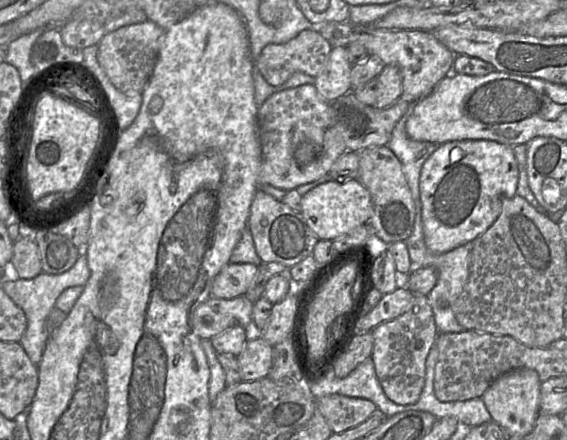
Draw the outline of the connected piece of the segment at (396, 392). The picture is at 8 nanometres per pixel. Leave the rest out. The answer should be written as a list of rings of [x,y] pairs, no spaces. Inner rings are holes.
[[[414,294],[414,301],[408,311],[376,326],[371,333],[374,339],[371,358],[386,396],[399,405],[416,403],[424,387],[426,359],[438,336],[427,297]]]

